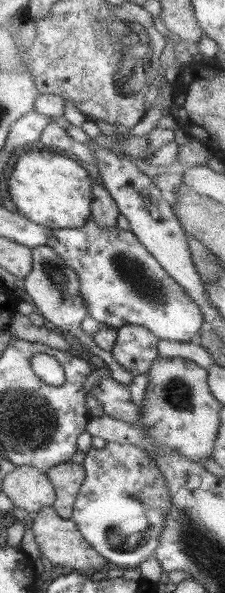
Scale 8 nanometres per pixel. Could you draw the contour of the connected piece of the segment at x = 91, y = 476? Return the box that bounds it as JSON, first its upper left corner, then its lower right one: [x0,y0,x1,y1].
[71,443,172,568]

